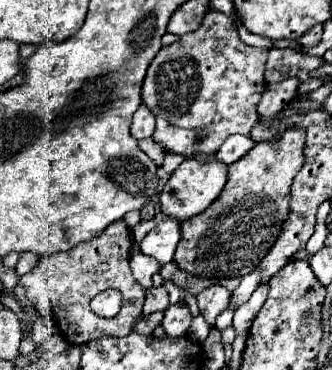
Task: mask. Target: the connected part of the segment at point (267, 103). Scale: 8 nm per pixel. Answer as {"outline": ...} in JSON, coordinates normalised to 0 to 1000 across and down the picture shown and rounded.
{"outline":[[[895,205],[834,222],[834,227],[804,227],[792,265],[774,286],[780,314],[822,314],[822,308],[846,303],[864,286],[864,276],[877,276],[895,259],[895,238],[901,238]]]}

